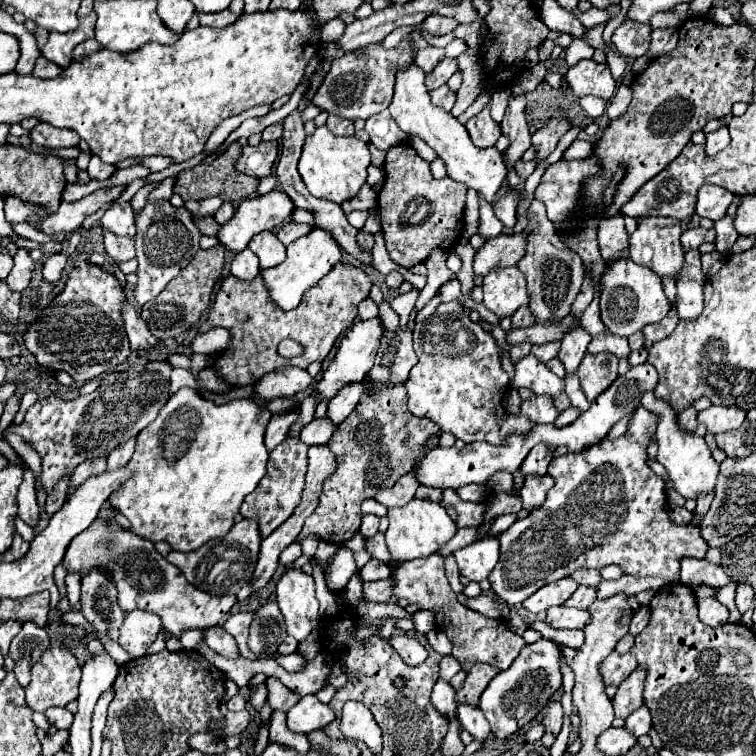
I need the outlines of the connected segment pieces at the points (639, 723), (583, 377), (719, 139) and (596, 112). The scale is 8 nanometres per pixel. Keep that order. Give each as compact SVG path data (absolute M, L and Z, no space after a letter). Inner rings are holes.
M642 706L642 708L636 710L636 712L632 712L632 714L626 718L626 724L624 724L624 728L626 728L628 732L632 732L636 738L648 734L650 726L652 726L652 722L650 722L650 712L648 712L646 706Z
M608 352L586 354L578 368L578 378L586 398L596 400L618 378L618 358Z
M726 126L706 134L706 154L718 154L722 148L728 146L728 142L730 142L730 134Z
M584 96L584 98L580 98L580 106L586 110L586 114L588 116L592 116L592 118L598 118L598 116L602 116L604 114L604 110L606 110L606 100L600 100L600 98L594 98L594 96Z

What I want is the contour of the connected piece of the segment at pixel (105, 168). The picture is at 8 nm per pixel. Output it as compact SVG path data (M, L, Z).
M92 156L90 164L88 164L88 174L92 180L106 180L114 174L116 166L114 164L104 164L98 156Z

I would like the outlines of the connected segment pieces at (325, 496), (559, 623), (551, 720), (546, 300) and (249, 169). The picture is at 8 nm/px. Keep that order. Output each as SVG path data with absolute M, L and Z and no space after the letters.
M366 382L366 386L374 388L374 392L370 390L366 396L362 396L356 410L336 428L332 440L328 442L330 450L336 454L338 466L326 480L320 494L320 504L312 516L308 516L296 544L314 534L320 540L344 546L360 530L362 502L374 498L382 488L392 488L396 480L414 466L426 438L438 434L438 426L432 420L418 418L408 412L404 384L384 388Z
M552 606L546 610L546 624L552 628L584 628L590 620L586 610L568 608L568 606Z
M550 702L548 714L546 714L544 720L542 720L546 732L550 732L550 734L554 734L554 736L560 734L560 728L562 728L562 714L564 714L564 710L562 710L560 702Z
M532 200L530 208L526 212L528 224L524 228L526 234L526 256L516 264L520 272L526 276L528 282L528 294L530 294L530 308L536 316L536 324L544 324L544 320L562 320L570 314L570 306L574 298L580 292L580 286L584 282L584 266L576 252L572 252L556 234L552 228L552 222L548 220L544 212L544 204L540 200Z
M260 142L258 146L244 146L242 156L236 162L238 172L246 172L256 178L270 176L274 160L278 156L278 142Z

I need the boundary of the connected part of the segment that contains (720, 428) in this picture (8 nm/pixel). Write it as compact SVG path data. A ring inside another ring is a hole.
M710 406L698 412L698 424L704 424L710 434L722 434L728 430L736 430L742 426L746 412L740 408L726 406Z

